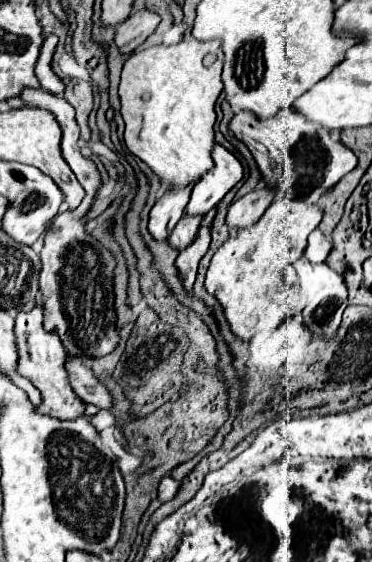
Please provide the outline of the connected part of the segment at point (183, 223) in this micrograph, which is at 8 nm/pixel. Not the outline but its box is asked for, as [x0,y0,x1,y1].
[169,215,203,251]

